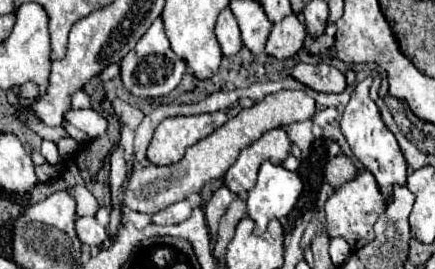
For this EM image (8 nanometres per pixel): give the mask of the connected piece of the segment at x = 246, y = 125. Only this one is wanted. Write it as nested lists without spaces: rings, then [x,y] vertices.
[[[279,91],[279,93],[267,95],[263,101],[257,101],[253,107],[243,109],[239,115],[235,115],[225,125],[215,129],[209,137],[205,137],[199,143],[195,143],[193,147],[189,147],[185,157],[179,163],[167,165],[167,167],[147,165],[147,167],[137,169],[125,189],[123,205],[129,207],[131,211],[141,211],[141,213],[153,215],[153,213],[165,209],[167,205],[181,201],[195,191],[201,191],[201,187],[207,181],[221,179],[225,175],[225,171],[235,163],[239,151],[247,145],[251,145],[255,139],[259,139],[265,131],[275,129],[275,127],[285,127],[295,121],[307,121],[313,117],[313,113],[315,113],[315,101],[305,91]]]

